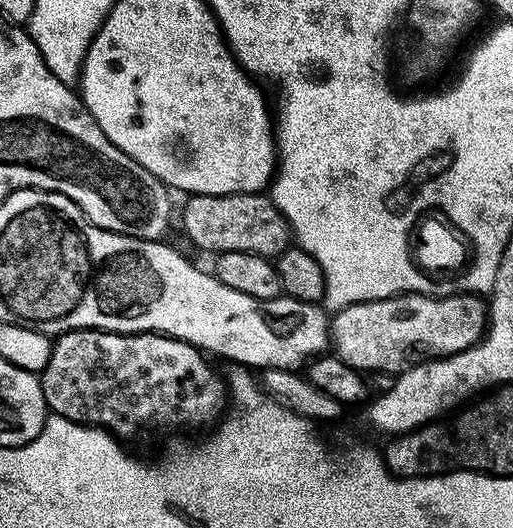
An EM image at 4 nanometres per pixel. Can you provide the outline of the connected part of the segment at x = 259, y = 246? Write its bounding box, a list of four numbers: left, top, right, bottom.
[182,194,292,257]

